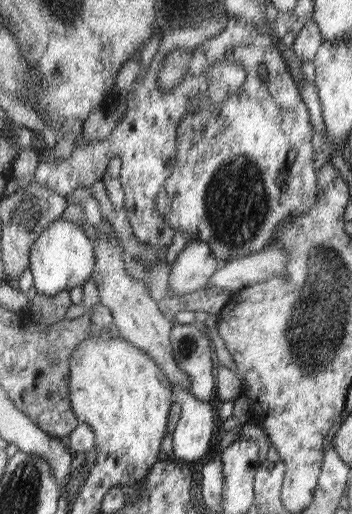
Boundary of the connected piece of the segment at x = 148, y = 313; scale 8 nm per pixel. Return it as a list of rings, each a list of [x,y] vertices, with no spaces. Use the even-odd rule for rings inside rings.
[[[98,230],[97,232],[96,239],[93,240],[96,251],[96,268],[93,270],[91,279],[99,290],[101,304],[111,311],[114,318],[113,325],[118,329],[121,337],[133,343],[133,346],[140,347],[145,354],[149,354],[155,359],[172,383],[173,389],[175,386],[182,386],[191,391],[192,378],[181,368],[172,353],[171,334],[176,323],[175,320],[167,318],[159,311],[157,301],[149,296],[143,281],[135,281],[127,274],[125,269],[127,258],[124,258],[127,255],[120,245],[120,240],[117,238],[110,243],[107,237],[100,235]]]

